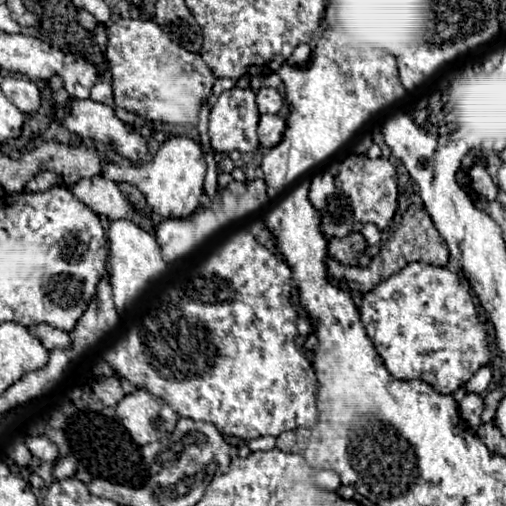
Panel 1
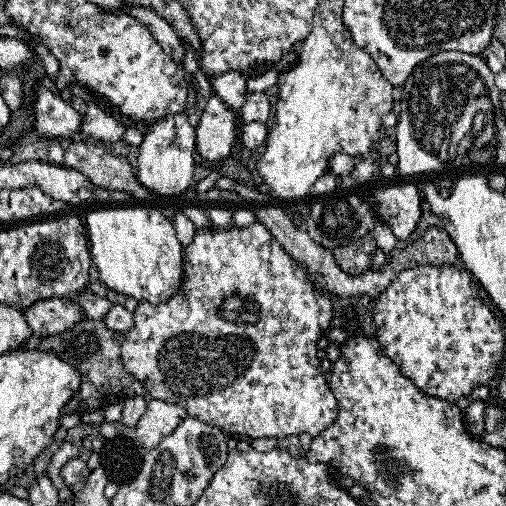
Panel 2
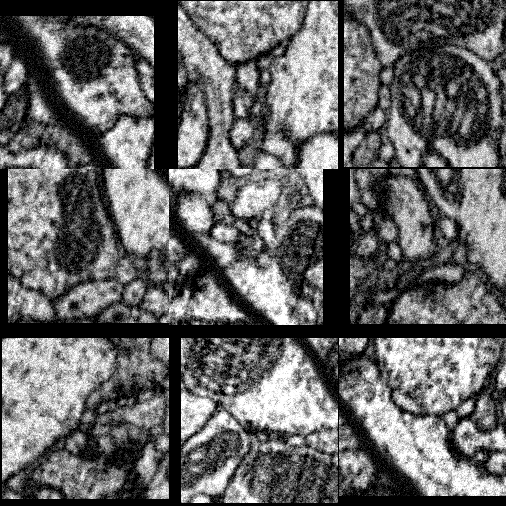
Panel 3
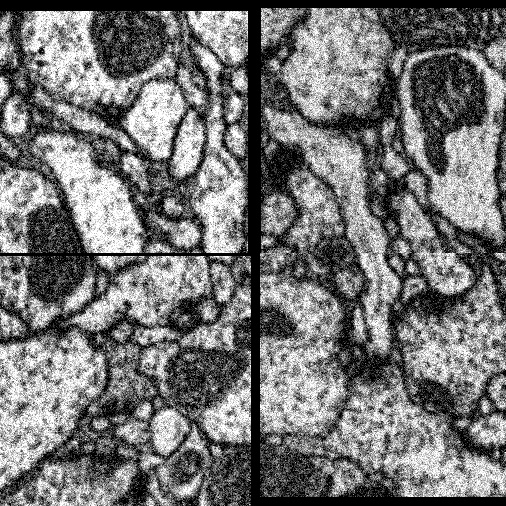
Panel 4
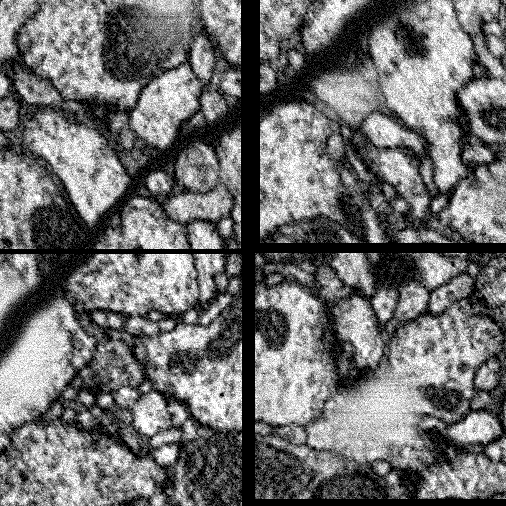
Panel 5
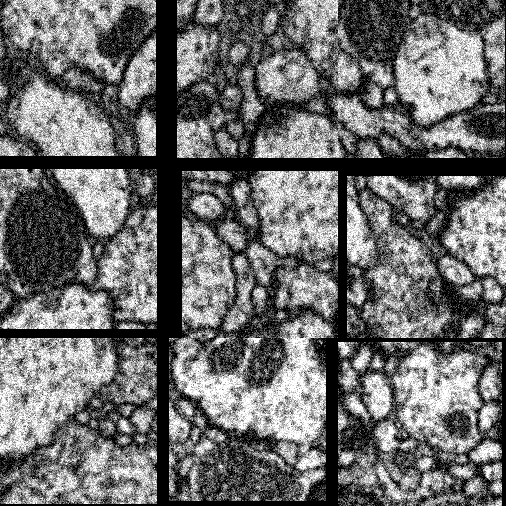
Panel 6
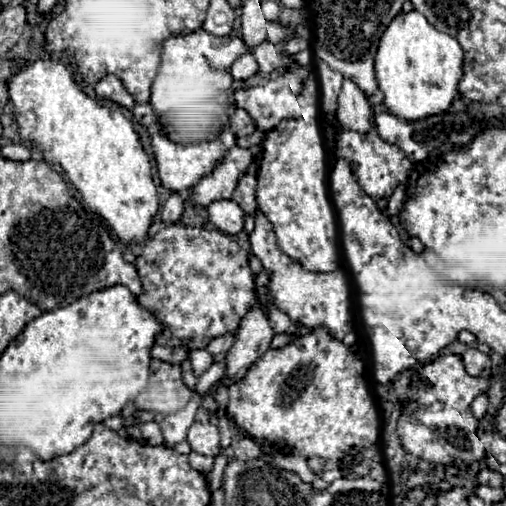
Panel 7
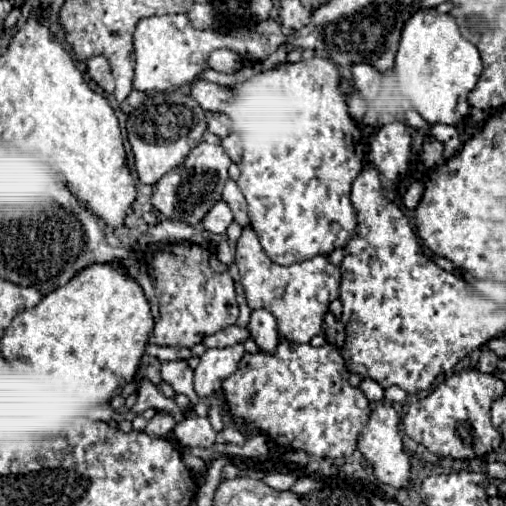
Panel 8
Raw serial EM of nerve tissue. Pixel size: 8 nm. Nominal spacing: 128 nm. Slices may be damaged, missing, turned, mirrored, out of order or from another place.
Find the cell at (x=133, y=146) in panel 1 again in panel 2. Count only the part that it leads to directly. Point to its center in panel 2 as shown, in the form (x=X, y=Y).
(x=54, y=118)

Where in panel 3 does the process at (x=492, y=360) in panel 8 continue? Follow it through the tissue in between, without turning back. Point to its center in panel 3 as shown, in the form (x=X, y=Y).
(x=485, y=416)

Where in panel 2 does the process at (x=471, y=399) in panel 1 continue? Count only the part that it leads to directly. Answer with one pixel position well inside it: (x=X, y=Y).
(x=474, y=414)

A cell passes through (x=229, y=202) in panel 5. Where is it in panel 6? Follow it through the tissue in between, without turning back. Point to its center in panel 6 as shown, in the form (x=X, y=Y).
(x=230, y=230)

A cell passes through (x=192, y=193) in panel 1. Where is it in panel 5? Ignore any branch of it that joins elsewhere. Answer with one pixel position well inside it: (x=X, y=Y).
(x=168, y=101)

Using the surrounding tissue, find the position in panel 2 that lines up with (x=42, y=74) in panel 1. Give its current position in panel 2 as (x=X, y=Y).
(x=40, y=78)

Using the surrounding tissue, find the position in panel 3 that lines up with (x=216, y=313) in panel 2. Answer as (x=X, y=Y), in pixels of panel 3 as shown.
(x=218, y=296)

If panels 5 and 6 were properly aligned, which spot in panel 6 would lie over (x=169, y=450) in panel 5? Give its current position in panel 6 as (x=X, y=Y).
(x=181, y=457)

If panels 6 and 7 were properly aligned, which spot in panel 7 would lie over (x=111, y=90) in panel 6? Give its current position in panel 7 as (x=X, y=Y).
(x=141, y=111)

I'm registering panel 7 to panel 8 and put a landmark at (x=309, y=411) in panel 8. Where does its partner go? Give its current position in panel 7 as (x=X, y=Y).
(x=328, y=418)

